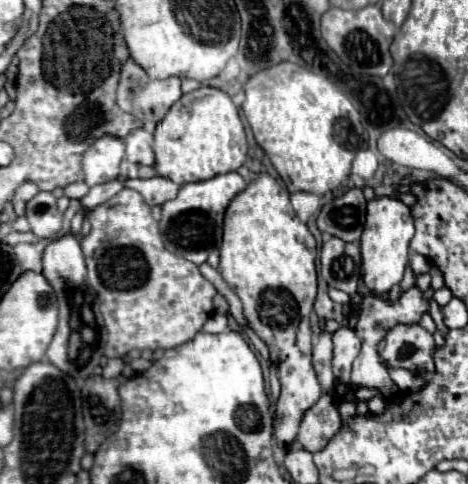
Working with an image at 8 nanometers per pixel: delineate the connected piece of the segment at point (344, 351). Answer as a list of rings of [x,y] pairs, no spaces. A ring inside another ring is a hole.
[[[346,326],[336,330],[332,340],[334,340],[334,360],[332,360],[334,376],[340,382],[348,382],[352,364],[360,352],[360,340],[354,334],[354,330],[350,330]]]

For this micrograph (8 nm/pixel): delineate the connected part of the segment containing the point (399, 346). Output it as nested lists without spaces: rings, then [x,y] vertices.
[[[396,324],[380,342],[378,352],[384,362],[406,370],[434,370],[432,352],[436,344],[420,324]]]

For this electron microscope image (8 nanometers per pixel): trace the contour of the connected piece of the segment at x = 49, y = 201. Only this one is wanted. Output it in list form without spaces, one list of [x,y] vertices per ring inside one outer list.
[[[38,192],[26,204],[26,218],[32,232],[38,238],[52,238],[62,228],[62,212],[56,206],[56,198],[50,192]]]

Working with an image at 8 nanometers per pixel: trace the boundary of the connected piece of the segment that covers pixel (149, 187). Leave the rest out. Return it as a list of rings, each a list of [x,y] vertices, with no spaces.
[[[154,176],[148,180],[124,180],[124,184],[136,192],[140,192],[144,196],[144,200],[150,206],[162,206],[166,200],[174,200],[174,196],[178,194],[178,184],[174,184],[168,178],[162,176]]]

